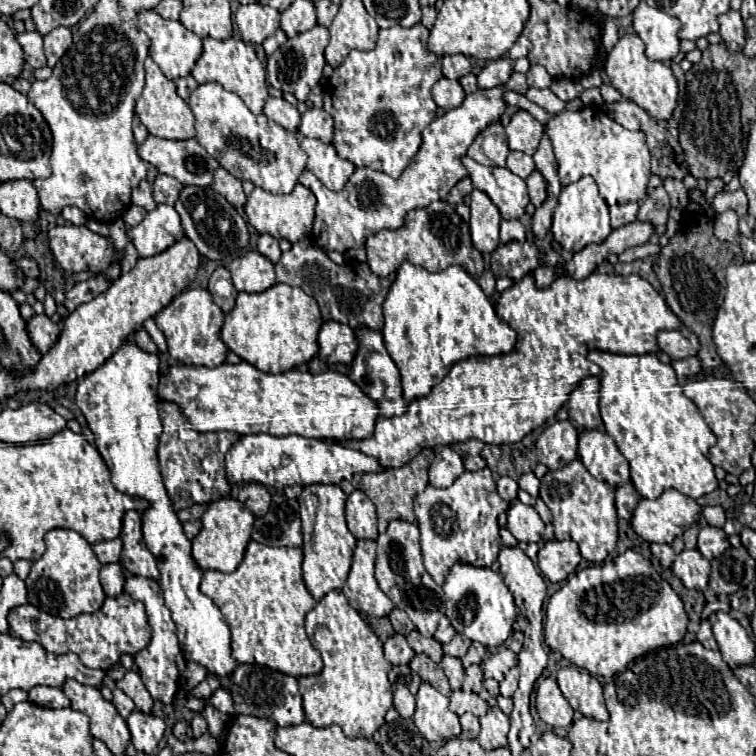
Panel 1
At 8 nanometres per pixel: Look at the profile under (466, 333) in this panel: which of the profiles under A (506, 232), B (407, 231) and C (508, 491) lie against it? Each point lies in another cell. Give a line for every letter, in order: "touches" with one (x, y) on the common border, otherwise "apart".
A: apart
B: touches (438, 270)
C: apart

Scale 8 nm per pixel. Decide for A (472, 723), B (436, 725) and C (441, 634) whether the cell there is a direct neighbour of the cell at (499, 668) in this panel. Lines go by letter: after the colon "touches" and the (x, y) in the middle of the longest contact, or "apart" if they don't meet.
A: apart
B: apart
C: apart

